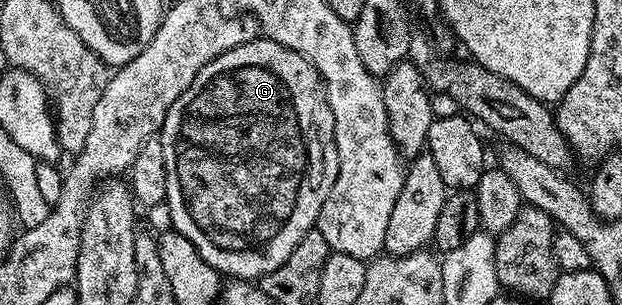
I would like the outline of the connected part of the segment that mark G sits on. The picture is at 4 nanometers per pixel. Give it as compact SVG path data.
M258 39L227 51L207 63L199 75L195 75L195 83L171 103L161 124L159 134L163 143L163 155L167 159L167 195L165 205L169 209L169 221L172 232L183 235L183 239L191 239L195 251L203 257L206 264L225 279L256 282L263 275L275 271L275 267L283 267L287 263L287 255L299 247L299 239L307 235L317 224L317 216L327 199L331 195L331 187L335 187L335 175L339 171L337 158L337 144L335 143L335 119L331 115L329 100L325 94L325 81L319 71L303 55L283 47L279 43L268 39Z

